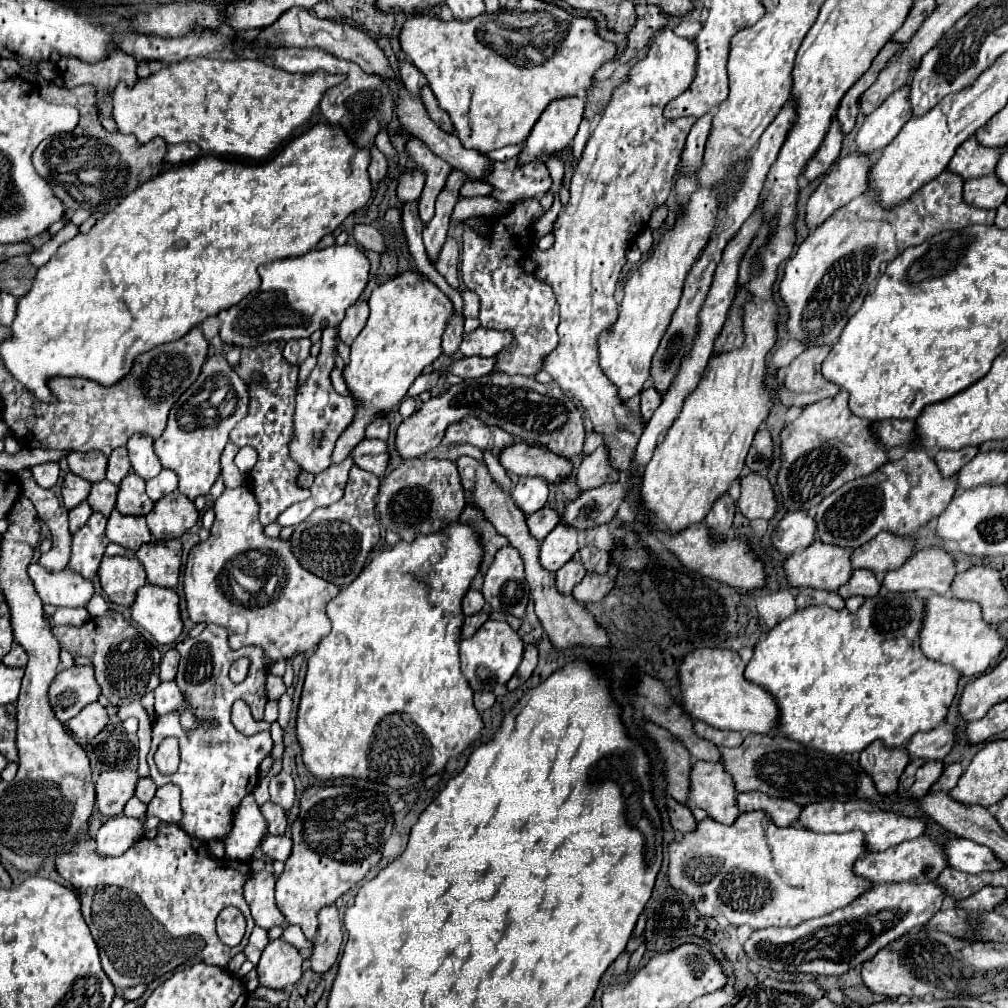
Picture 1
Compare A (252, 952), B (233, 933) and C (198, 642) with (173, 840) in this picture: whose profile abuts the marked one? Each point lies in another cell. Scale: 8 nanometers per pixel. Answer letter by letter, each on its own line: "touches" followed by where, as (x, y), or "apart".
A: touches (248, 938)
B: touches (216, 930)
C: touches (191, 834)

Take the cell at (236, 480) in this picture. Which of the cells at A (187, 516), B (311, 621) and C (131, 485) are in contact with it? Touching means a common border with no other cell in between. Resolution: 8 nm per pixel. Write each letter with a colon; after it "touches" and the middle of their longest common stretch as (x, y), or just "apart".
A: apart
B: touches (233, 488)
C: apart

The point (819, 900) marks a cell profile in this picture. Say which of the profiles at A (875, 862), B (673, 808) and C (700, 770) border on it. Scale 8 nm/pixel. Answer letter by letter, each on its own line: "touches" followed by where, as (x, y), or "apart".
A: touches (856, 874)
B: touches (690, 830)
C: touches (723, 823)

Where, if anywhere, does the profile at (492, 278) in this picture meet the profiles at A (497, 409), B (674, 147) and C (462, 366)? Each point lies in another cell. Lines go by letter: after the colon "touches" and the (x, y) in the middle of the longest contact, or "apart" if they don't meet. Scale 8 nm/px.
A: touches (515, 373)
B: touches (559, 315)
C: touches (497, 362)

